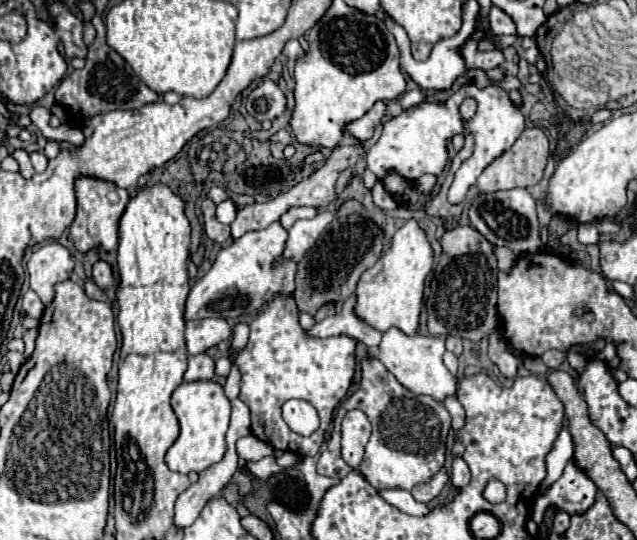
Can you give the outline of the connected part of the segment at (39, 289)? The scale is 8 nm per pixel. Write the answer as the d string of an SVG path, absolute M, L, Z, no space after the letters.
M46 243L36 249L28 261L30 289L48 305L54 299L54 285L66 281L74 269L74 261L66 247L60 243Z

